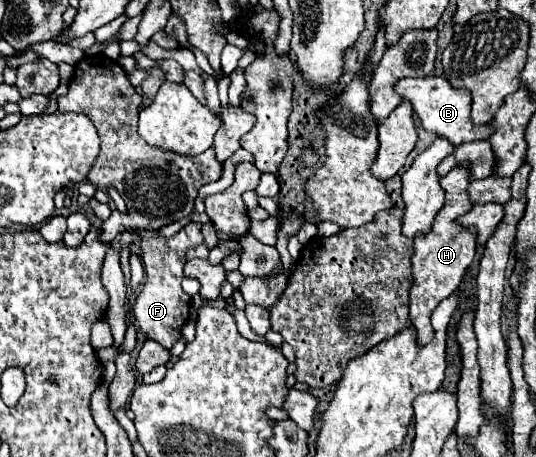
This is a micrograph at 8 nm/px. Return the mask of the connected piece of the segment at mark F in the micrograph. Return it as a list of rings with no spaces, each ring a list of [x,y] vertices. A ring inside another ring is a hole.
[[[189,222],[185,228],[181,228],[173,238],[145,238],[141,240],[141,262],[145,268],[145,282],[139,290],[139,296],[133,304],[133,314],[137,320],[139,330],[147,336],[157,340],[167,350],[173,348],[173,344],[181,338],[181,328],[189,320],[189,294],[183,292],[181,280],[183,280],[183,266],[185,266],[185,252],[191,246],[197,246],[203,242],[201,224]]]

